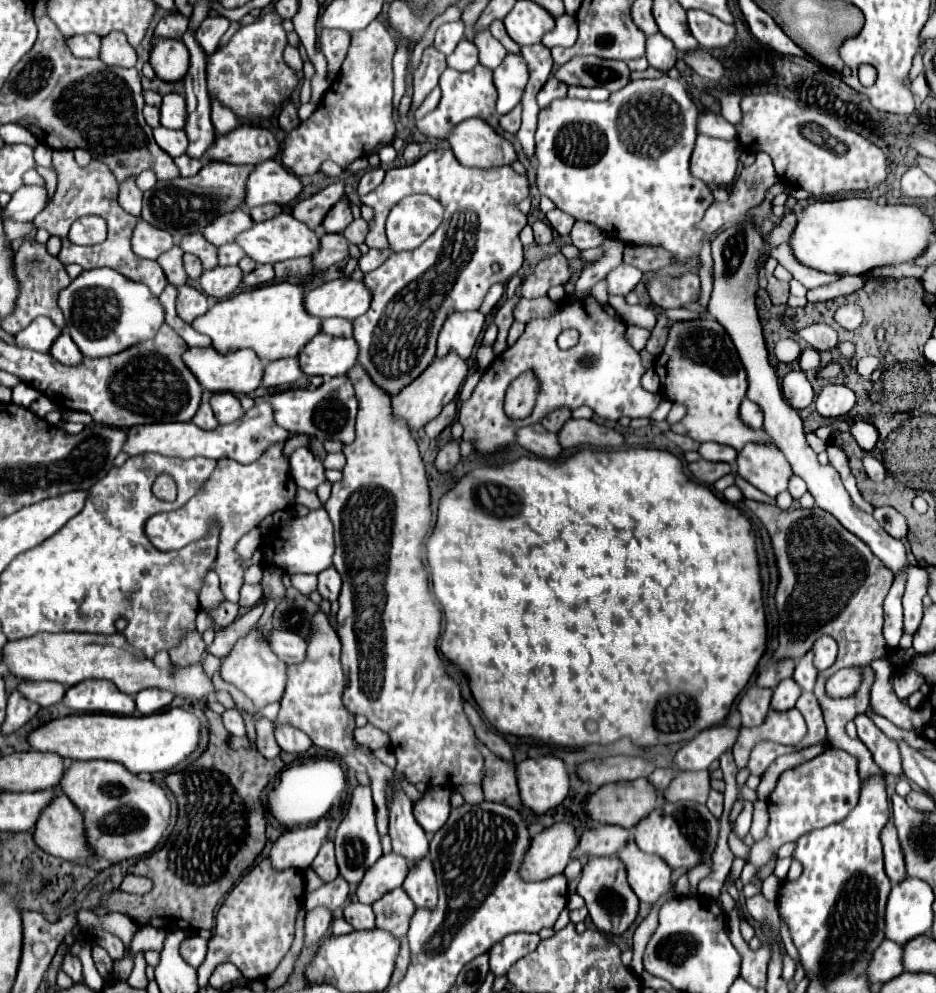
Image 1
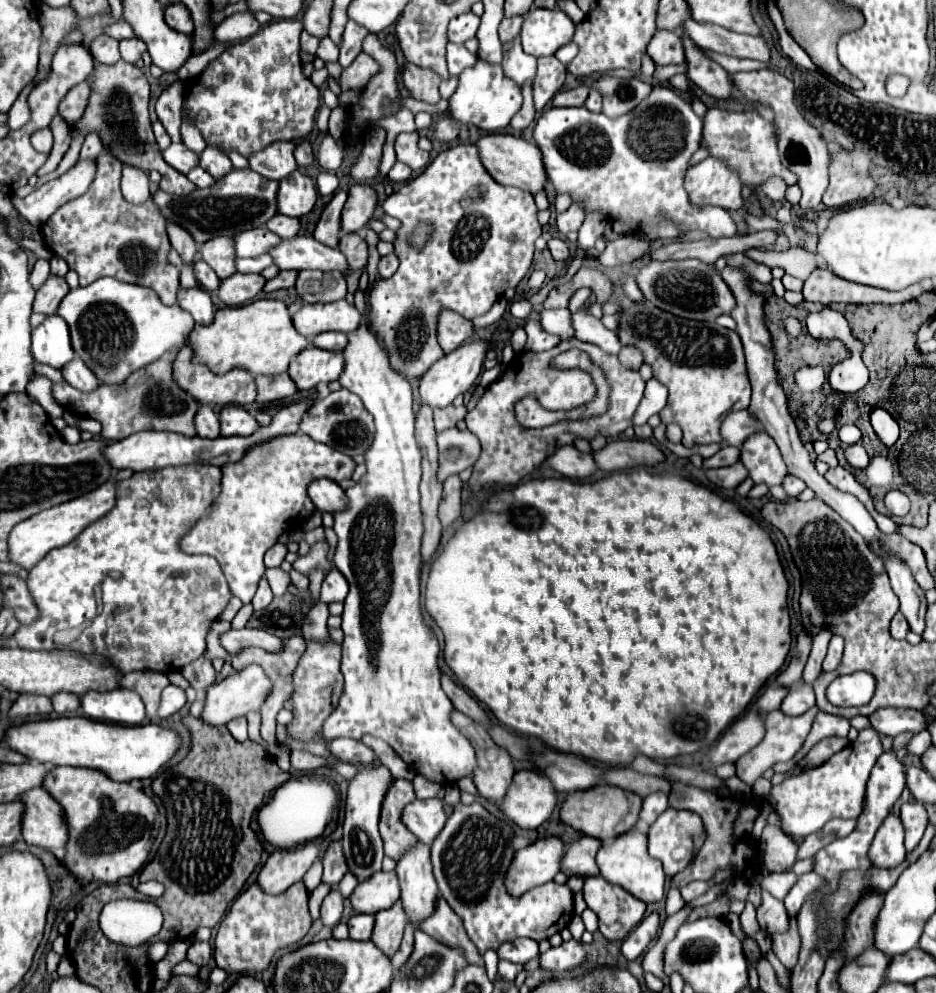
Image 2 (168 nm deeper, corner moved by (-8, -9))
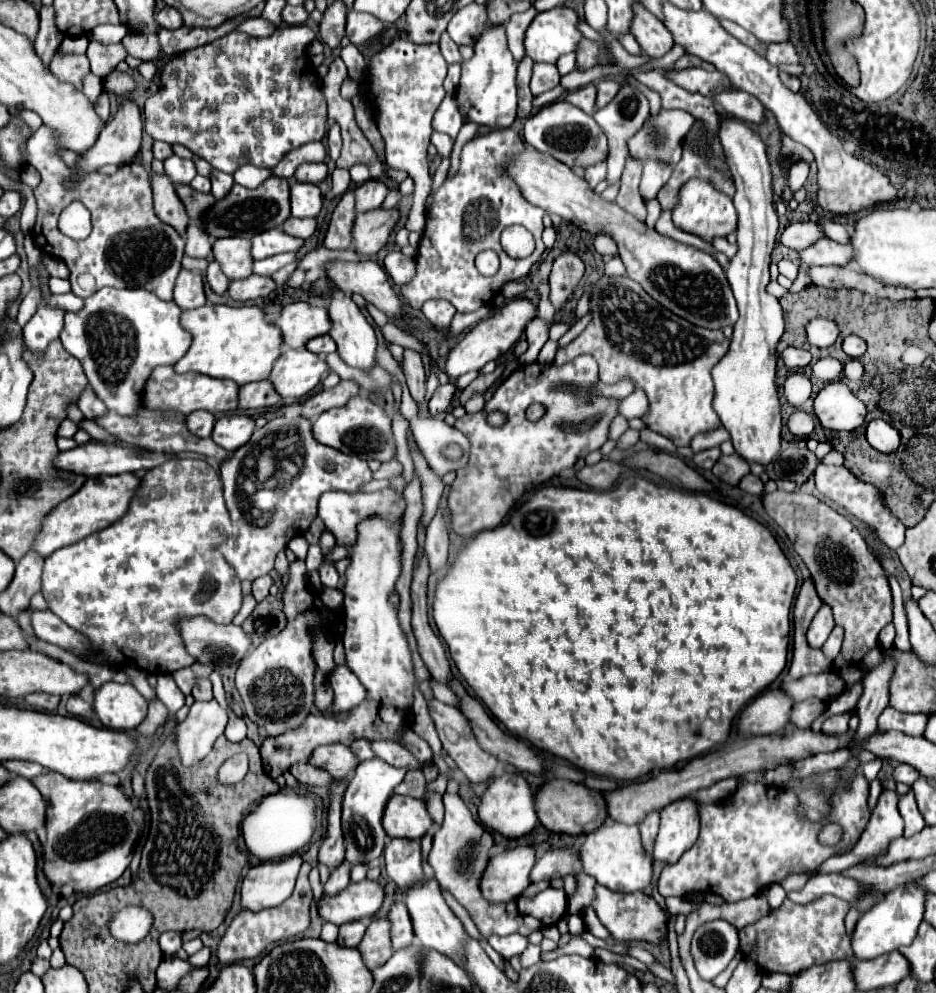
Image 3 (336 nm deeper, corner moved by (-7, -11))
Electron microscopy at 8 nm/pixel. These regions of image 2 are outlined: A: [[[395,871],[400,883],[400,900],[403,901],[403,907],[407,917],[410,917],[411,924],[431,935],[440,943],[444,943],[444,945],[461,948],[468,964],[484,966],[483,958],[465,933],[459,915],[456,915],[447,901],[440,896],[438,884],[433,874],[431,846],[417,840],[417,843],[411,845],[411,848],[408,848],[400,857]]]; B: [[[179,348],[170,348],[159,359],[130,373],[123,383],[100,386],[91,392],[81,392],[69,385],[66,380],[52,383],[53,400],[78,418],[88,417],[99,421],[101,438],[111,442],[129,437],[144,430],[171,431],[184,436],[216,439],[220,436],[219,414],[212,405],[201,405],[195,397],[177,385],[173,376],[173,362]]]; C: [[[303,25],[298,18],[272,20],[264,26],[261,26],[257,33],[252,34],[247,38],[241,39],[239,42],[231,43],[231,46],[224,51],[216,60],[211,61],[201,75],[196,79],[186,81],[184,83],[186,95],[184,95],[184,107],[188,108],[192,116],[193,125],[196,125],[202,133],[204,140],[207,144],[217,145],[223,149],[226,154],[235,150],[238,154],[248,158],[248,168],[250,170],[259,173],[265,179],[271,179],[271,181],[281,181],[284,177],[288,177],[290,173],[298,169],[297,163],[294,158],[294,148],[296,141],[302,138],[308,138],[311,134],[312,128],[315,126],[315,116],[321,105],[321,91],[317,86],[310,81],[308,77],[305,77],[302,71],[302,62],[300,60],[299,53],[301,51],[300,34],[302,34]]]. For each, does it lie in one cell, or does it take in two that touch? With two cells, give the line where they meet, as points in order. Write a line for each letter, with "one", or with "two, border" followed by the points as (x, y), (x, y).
A: two, border (439, 896), (435, 899), (431, 913), (425, 916), (416, 926)
B: two, border (201, 405), (194, 418), (194, 427), (197, 433)
C: two, border (295, 141), (277, 140), (271, 142), (255, 151), (248, 158)

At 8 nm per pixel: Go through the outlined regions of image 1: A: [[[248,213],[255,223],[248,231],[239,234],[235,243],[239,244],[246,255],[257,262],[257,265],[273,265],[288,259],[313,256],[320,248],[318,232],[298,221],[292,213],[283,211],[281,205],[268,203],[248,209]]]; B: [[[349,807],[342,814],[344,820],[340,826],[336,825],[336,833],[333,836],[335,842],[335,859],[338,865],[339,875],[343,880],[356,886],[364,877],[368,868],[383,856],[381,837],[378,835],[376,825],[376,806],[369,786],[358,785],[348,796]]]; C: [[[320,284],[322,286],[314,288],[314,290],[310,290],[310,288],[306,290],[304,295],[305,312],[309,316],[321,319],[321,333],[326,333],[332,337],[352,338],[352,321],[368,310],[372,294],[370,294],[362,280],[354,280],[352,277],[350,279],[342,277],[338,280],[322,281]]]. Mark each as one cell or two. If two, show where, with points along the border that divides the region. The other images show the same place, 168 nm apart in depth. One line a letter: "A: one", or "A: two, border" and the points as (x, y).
A: two, border (282, 212), (269, 219), (255, 223)
B: one
C: two, border (321, 321), (332, 316), (351, 321)

